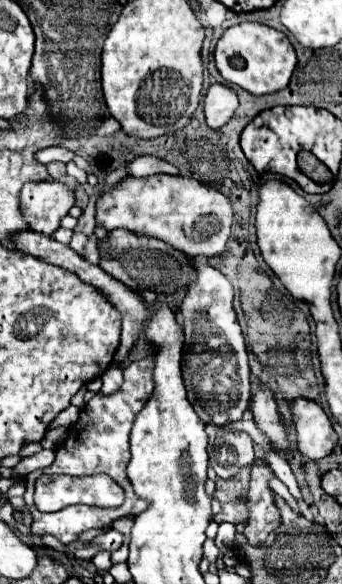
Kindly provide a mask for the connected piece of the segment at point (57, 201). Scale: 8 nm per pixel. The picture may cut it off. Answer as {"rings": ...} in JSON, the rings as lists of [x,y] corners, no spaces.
{"rings":[[[59,181],[25,183],[21,189],[21,209],[29,227],[37,233],[53,235],[59,221],[75,205],[75,193]]]}

